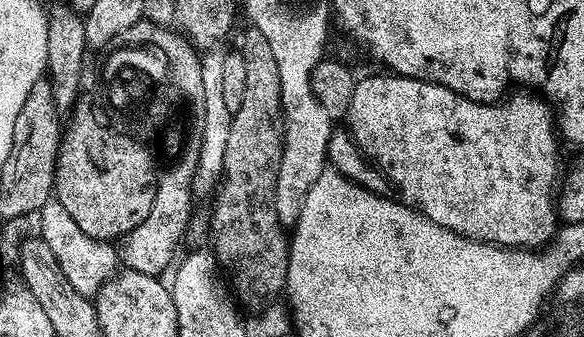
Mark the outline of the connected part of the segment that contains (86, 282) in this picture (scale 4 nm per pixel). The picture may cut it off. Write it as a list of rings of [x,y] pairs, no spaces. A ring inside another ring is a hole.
[[[48,201],[38,208],[39,230],[37,235],[49,247],[59,273],[79,295],[92,296],[111,277],[117,267],[116,248],[110,242],[100,241],[81,233],[77,221],[65,213],[58,201]]]

